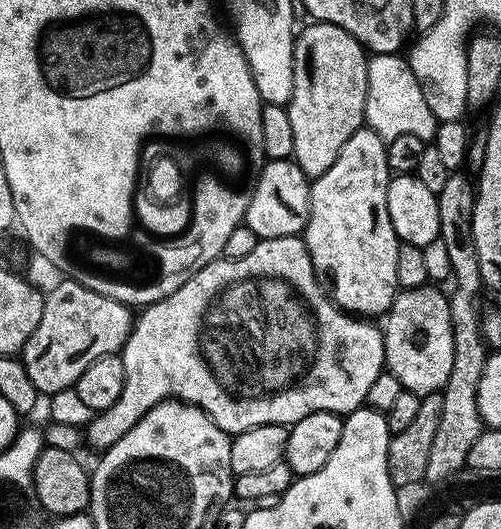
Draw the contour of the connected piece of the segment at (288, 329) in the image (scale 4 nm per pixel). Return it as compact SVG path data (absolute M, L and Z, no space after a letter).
M296 235L259 239L256 249L252 249L248 257L213 259L207 267L202 267L195 275L188 277L188 281L184 281L180 289L176 289L176 293L168 293L168 297L149 303L147 307L137 312L130 328L130 335L126 339L126 344L122 346L120 354L124 361L124 390L120 393L120 397L116 397L113 405L108 405L108 409L97 412L91 418L94 420L90 423L90 431L88 427L89 446L91 443L96 449L95 452L98 453L116 445L116 441L120 441L120 437L124 437L124 433L128 433L128 429L132 429L136 421L140 421L140 417L148 413L148 409L152 409L157 403L164 402L165 399L180 399L183 403L191 403L193 407L198 407L208 417L212 417L212 421L216 421L220 430L231 437L238 435L241 431L252 429L256 425L280 425L281 423L293 425L296 421L308 417L308 413L317 411L327 411L345 417L365 404L368 388L376 382L376 377L380 377L380 373L386 366L381 326L369 318L351 315L350 312L343 311L334 303L333 299L326 294L325 287L318 282L318 274L314 272L312 257L306 248L305 238Z

